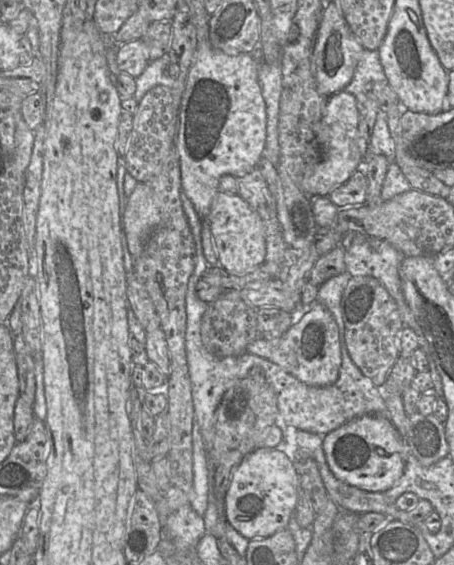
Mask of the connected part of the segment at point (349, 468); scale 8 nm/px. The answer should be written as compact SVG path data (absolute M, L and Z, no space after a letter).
M369 414L349 421L323 436L323 448L333 474L340 480L371 492L385 492L403 475L408 450L391 421Z

